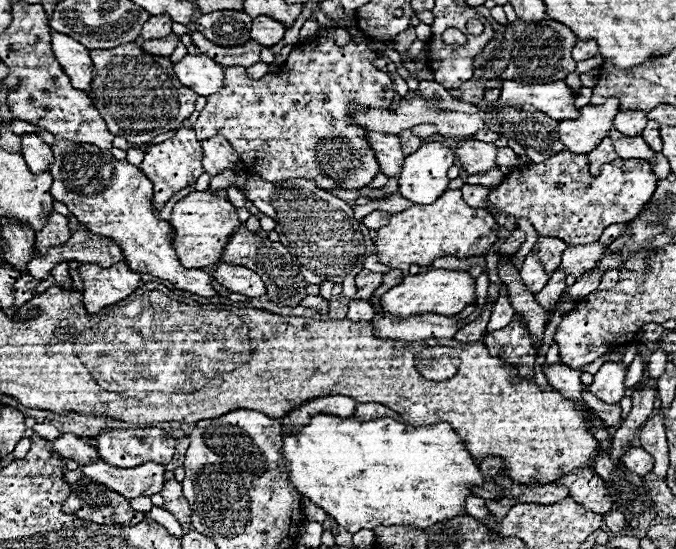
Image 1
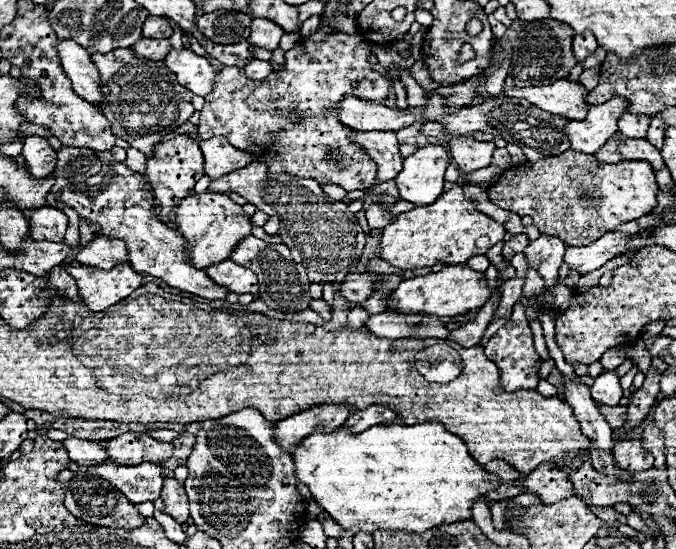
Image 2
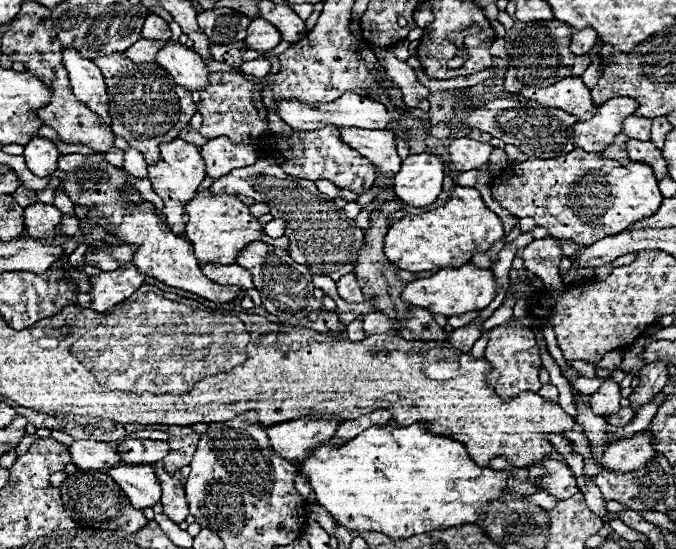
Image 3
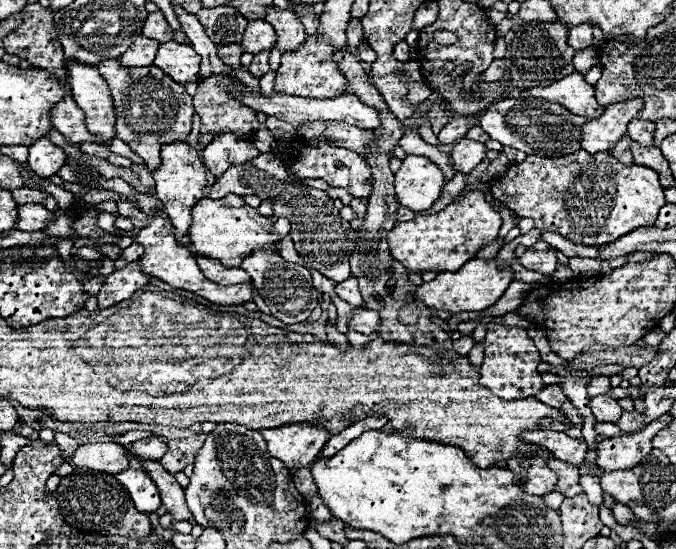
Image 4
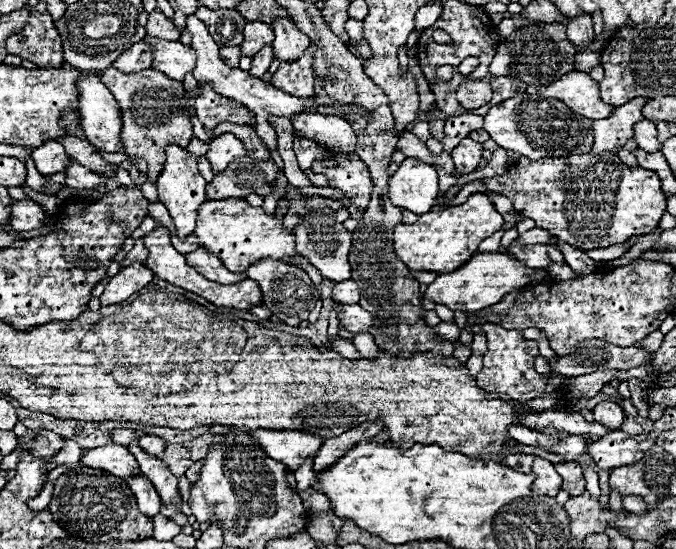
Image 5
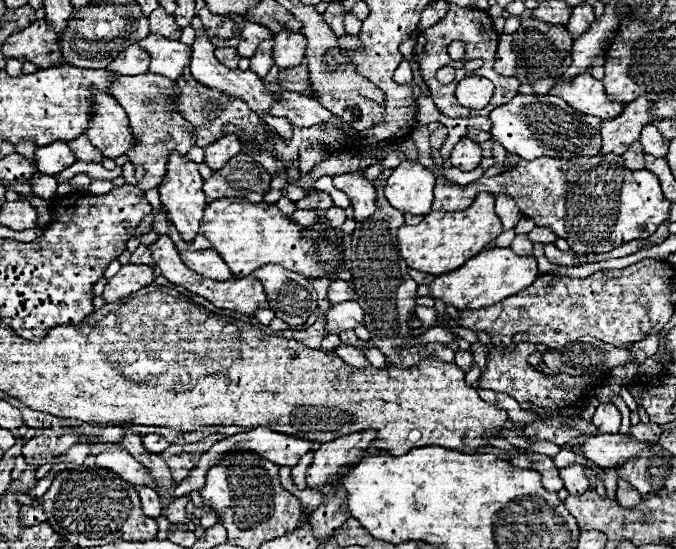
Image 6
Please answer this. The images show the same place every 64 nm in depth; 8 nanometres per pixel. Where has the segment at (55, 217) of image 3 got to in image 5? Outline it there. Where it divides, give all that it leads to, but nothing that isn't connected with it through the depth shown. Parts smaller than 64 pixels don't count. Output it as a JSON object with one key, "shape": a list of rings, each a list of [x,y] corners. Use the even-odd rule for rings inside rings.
{"shape":[[[18,200],[10,206],[10,228],[16,232],[26,232],[40,228],[44,224],[44,214],[40,206],[32,200]]]}

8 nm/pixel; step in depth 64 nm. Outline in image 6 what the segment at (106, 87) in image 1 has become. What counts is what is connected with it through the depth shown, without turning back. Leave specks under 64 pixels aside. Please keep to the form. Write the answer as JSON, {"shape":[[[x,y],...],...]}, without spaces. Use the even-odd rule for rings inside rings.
{"shape":[[[138,74],[138,76],[120,76],[112,86],[112,96],[120,102],[130,118],[132,132],[136,136],[136,146],[128,152],[128,158],[134,166],[142,168],[142,178],[138,178],[140,190],[156,190],[166,178],[166,164],[170,154],[176,150],[178,154],[186,156],[186,152],[194,146],[192,130],[188,130],[188,122],[174,110],[172,104],[174,82],[160,76],[160,74]]]}

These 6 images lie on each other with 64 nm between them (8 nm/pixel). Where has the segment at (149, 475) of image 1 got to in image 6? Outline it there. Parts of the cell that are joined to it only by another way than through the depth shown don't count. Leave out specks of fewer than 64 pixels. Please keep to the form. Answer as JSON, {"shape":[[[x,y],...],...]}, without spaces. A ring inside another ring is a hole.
{"shape":[[[136,486],[138,494],[140,494],[140,500],[142,500],[142,510],[144,514],[148,514],[148,518],[158,518],[162,516],[164,512],[164,502],[162,502],[162,496],[154,490],[154,488],[148,488],[148,486]]]}

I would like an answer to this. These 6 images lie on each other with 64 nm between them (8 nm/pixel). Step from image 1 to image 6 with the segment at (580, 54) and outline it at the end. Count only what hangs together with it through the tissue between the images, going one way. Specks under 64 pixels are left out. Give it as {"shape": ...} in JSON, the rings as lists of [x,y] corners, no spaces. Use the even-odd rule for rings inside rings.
{"shape":[[[584,2],[584,4],[574,6],[570,22],[568,22],[568,32],[574,38],[578,38],[580,34],[584,34],[584,30],[588,30],[588,22],[592,22],[592,18],[594,18],[594,12],[592,12],[590,4]]]}

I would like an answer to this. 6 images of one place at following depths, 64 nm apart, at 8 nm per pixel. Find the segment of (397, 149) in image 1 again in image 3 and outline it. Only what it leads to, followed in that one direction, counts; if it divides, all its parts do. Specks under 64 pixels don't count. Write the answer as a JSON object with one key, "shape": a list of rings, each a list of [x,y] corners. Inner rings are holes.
{"shape":[[[340,126],[340,140],[358,150],[362,156],[374,162],[380,174],[394,176],[400,170],[400,158],[394,146],[394,134],[390,130],[362,130],[354,126]]]}

